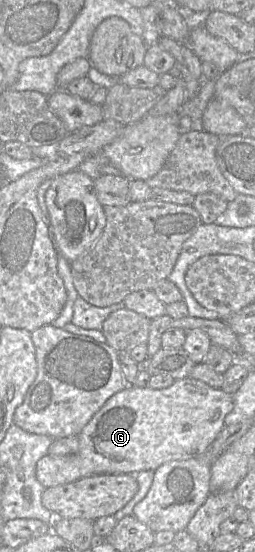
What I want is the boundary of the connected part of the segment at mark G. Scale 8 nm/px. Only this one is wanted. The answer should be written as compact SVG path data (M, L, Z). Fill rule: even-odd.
M191 377L176 380L164 389L128 385L110 397L79 434L78 452L66 456L45 455L36 464L36 478L45 488L72 483L99 474L134 474L152 470L171 461L202 455L225 427L225 417L233 410L233 396Z

